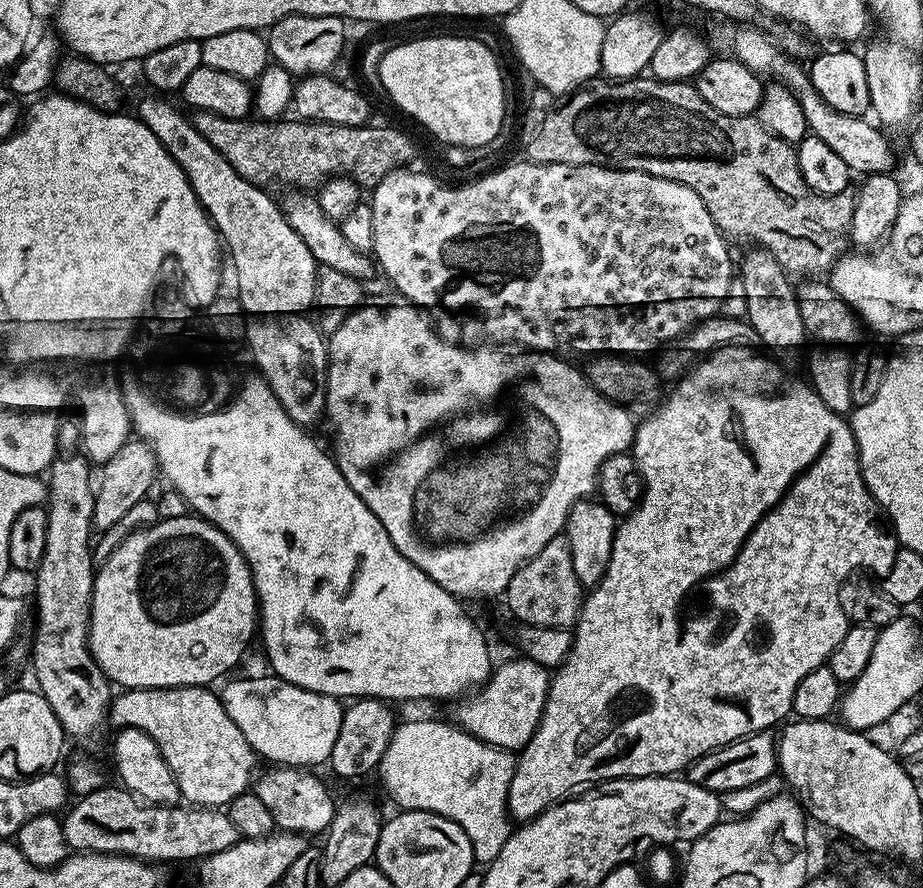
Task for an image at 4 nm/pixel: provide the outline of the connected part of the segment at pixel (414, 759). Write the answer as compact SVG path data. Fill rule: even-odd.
M440 720L397 723L378 769L378 777L397 809L426 812L431 808L462 826L466 838L470 838L472 859L480 866L492 864L508 841L508 787L515 773L513 753L474 738L455 723L443 724ZM428 784L436 784L432 804L428 804Z

